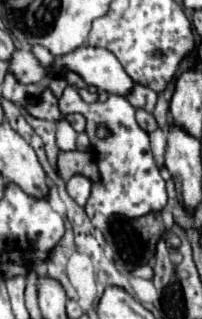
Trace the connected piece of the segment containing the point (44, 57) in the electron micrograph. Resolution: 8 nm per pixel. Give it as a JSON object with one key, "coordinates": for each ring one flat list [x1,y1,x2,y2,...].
{"coordinates":[[32,45,32,53,36,55,36,59,44,65,44,67,48,67,48,65,52,65,52,61,54,61,54,57,52,57,52,53,48,51,48,49,44,49,42,45]]}

